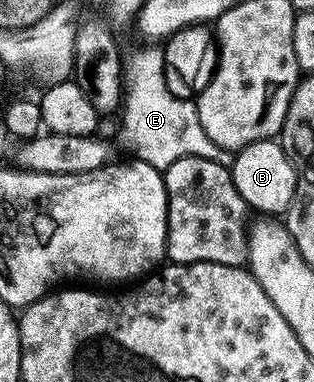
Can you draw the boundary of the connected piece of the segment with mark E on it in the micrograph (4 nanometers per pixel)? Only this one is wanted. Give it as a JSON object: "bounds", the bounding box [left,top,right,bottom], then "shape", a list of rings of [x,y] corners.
{"bounds":[118,49,235,172],"shape":[[[163,49],[142,50],[129,61],[127,59],[122,77],[127,92],[124,96],[124,114],[118,136],[135,151],[134,154],[139,159],[161,172],[182,157],[208,158],[220,165],[233,167],[235,153],[231,149],[216,146],[208,134],[205,134],[200,124],[197,103],[184,96],[173,96],[168,88]]]}

